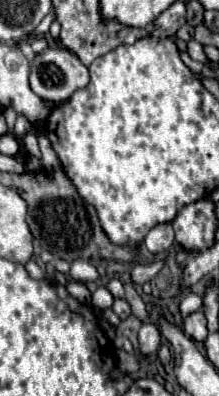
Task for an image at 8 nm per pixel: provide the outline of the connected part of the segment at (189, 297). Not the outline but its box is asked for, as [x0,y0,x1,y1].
[179,292,202,318]

